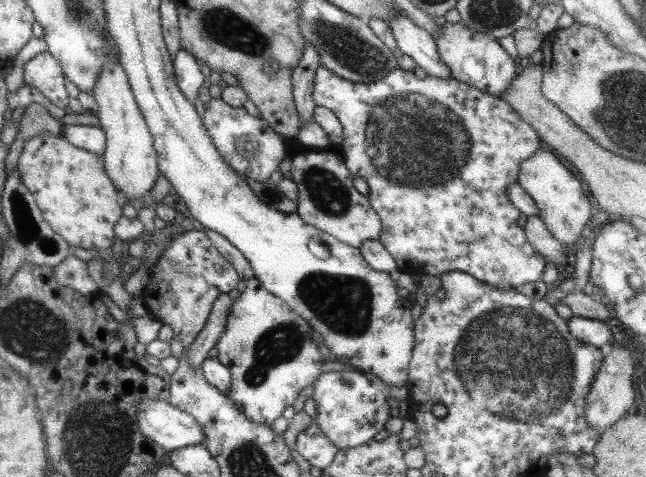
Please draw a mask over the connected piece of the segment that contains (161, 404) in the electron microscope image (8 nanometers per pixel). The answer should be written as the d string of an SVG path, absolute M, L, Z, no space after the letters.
M141 400L135 420L139 435L153 440L167 454L184 447L203 444L203 430L199 428L199 424L189 414L170 406L166 400Z

